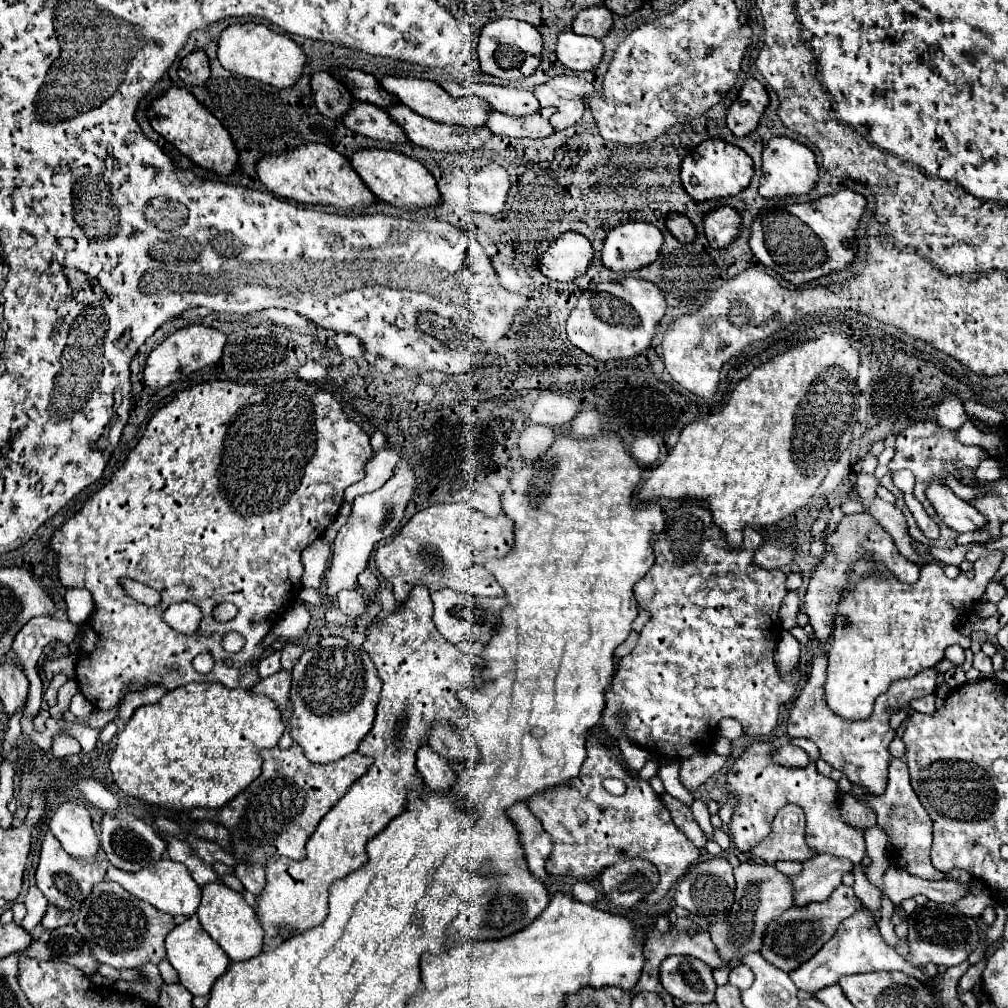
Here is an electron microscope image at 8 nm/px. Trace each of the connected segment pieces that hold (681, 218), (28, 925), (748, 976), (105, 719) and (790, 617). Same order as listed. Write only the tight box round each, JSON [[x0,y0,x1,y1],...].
[[667,215,697,243],[21,885,49,931],[729,965,755,991],[85,709,117,729],[781,591,799,629]]

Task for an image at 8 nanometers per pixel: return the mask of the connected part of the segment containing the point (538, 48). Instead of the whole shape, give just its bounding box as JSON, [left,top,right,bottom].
[479,19,543,81]

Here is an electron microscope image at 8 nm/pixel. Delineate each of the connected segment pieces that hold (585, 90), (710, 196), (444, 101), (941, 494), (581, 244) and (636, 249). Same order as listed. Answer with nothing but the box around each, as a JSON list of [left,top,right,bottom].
[[535,75,593,129],[681,141,753,201],[381,77,493,129],[925,481,987,533],[541,233,595,283],[603,223,663,271]]

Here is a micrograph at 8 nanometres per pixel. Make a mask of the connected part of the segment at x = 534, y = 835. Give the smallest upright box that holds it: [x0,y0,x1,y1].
[505,803,553,879]

